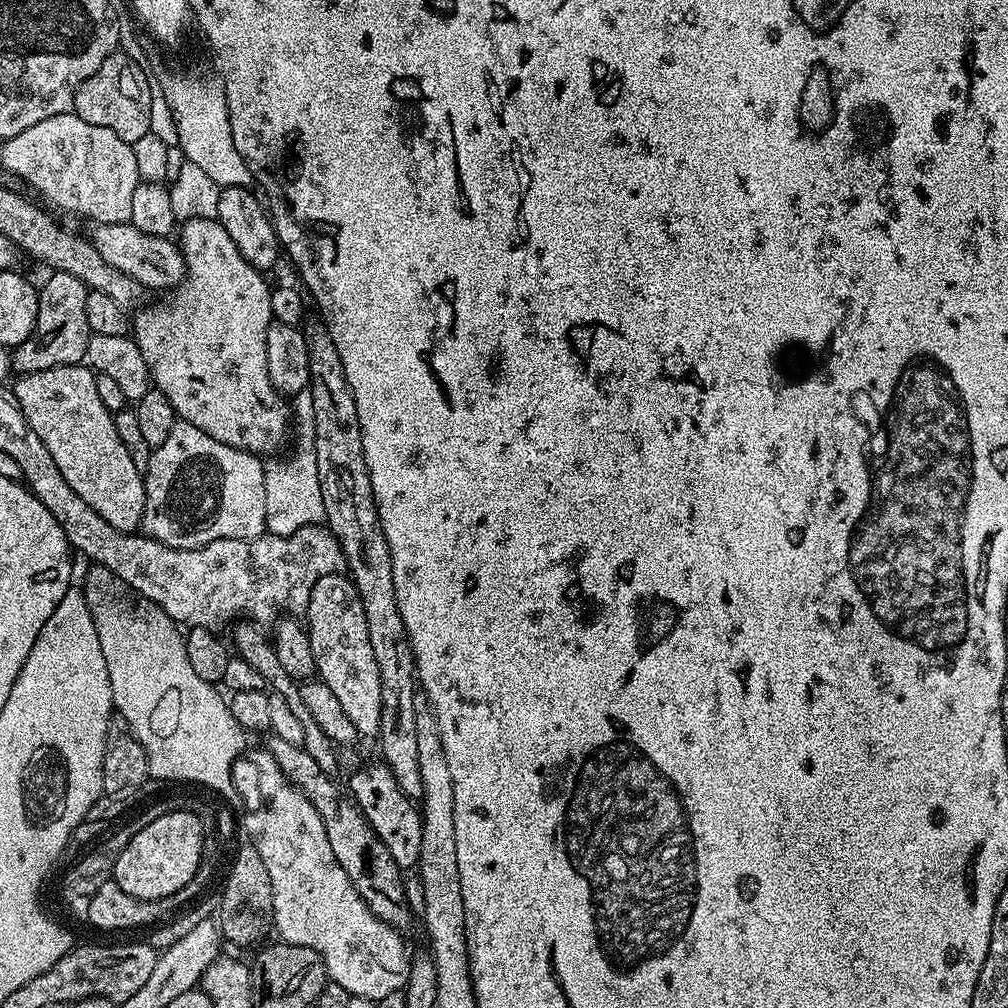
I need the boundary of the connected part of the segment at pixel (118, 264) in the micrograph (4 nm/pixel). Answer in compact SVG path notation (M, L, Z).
M130 222L127 224L98 224L91 229L92 245L122 274L130 274L145 289L164 288L171 290L177 284L185 283L184 254L175 239L163 236L151 236L135 228Z

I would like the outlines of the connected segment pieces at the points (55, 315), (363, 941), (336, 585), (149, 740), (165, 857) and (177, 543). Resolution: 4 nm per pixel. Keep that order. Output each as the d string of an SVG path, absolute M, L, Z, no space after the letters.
M52 272L49 277L38 288L42 301L42 331L11 349L12 371L22 376L34 374L38 370L50 370L54 366L85 363L90 338L93 336L90 322L86 322L86 298L90 289L74 278L74 274Z
M266 750L254 753L252 764L256 767L252 772L256 797L248 804L243 831L252 840L255 850L261 854L263 865L270 874L270 882L273 884L272 919L275 931L280 931L279 939L285 944L314 949L326 966L329 981L342 986L342 990L346 990L349 996L377 1001L386 998L386 994L401 991L408 983L410 963L410 955L404 949L404 940L400 937L403 935L369 910L354 882L350 882L346 870L338 866L338 858L334 858L334 850L330 850L326 826L318 810L314 810L312 803L300 793L300 789L289 782L271 754Z
M347 575L323 576L318 578L318 582L314 582L308 599L306 627L319 679L324 680L326 686L330 686L330 690L334 690L334 695L338 697L342 710L346 710L350 722L354 722L357 733L361 737L375 737L380 731L382 718L382 682L378 674L378 662L374 660L374 646L370 644L370 630L366 626L366 610L362 608L362 598L358 594L356 585Z
M92 566L89 567L89 569L86 595L89 604L92 605L94 630L98 630L98 642L102 646L102 658L106 658L106 670L108 671L110 690L112 691L112 706L118 715L128 723L130 731L138 738L138 742L142 742L142 746L146 750L149 773L151 773L152 776L159 774L160 777L168 779L177 777L181 782L188 783L189 780L192 784L205 784L206 787L213 788L214 791L221 792L224 796L234 795L236 788L232 785L232 763L239 758L240 751L244 748L246 733L242 726L238 726L238 718L234 718L234 714L228 705L228 700L225 699L225 697L220 697L221 689L208 684L202 678L198 678L198 673L195 672L194 666L190 666L190 658L186 658L186 646L184 645L185 633L181 631L176 621L170 619L157 604L151 604L150 601L137 598L132 594L120 596L123 592L126 592L125 585L121 584L120 581L112 575L110 570L99 566Z
M172 811L154 815L140 824L126 842L126 850L114 862L112 879L126 894L143 900L158 900L182 890L199 870L202 858L203 822L194 813Z
M177 422L162 446L152 449L148 470L144 473L146 510L143 531L153 540L174 549L200 548L215 540L250 540L265 535L266 522L266 466L261 457L240 448L226 446L218 438L210 438L198 426Z

